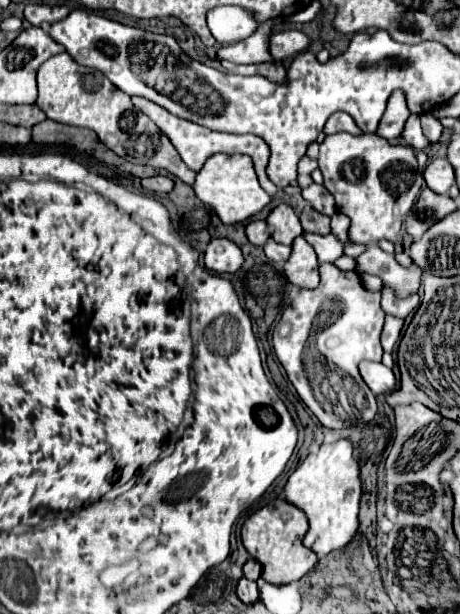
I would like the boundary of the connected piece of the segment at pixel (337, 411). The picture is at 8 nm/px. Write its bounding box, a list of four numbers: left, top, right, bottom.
[273,263,385,429]

